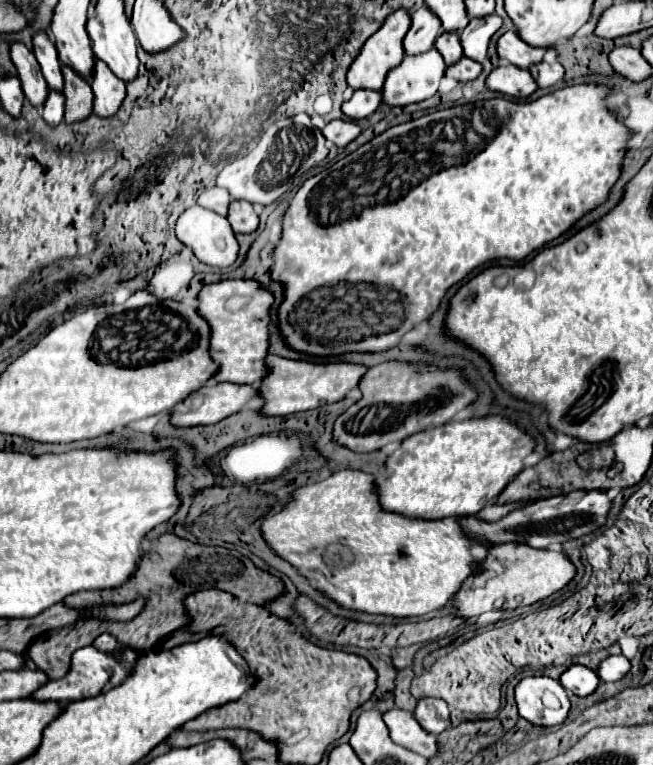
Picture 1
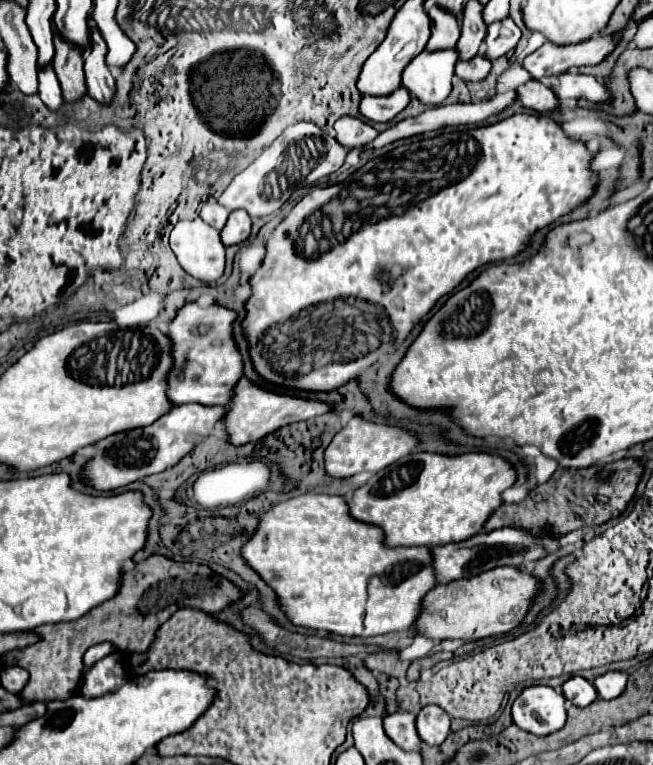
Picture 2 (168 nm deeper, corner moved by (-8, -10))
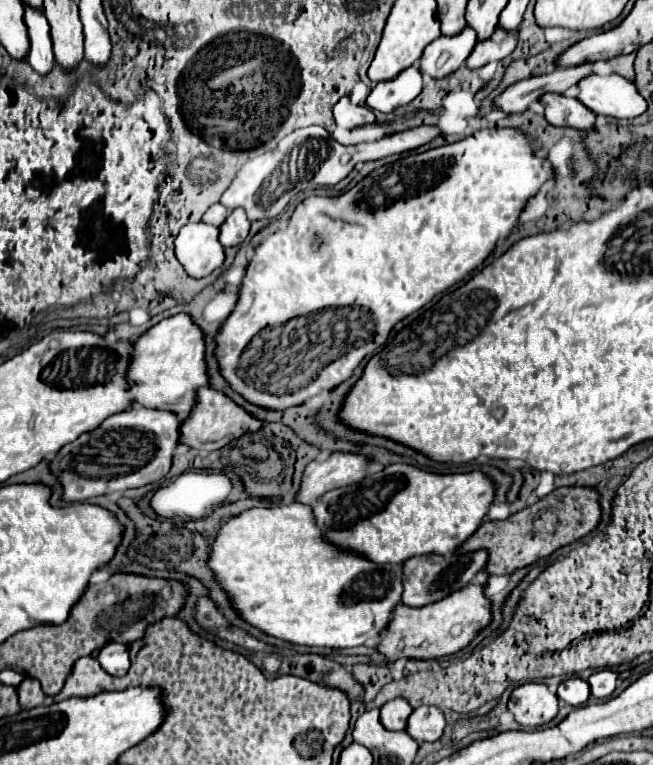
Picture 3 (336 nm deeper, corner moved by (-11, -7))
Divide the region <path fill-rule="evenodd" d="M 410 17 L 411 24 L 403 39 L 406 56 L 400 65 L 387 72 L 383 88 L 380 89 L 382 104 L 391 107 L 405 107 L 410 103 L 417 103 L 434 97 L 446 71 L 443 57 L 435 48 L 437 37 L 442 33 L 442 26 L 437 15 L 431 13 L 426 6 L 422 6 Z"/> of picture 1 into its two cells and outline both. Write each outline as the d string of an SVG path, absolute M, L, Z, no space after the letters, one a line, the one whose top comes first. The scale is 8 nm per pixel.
M426 6L411 14L411 24L403 39L406 55L420 55L435 48L437 37L442 33L442 26L437 15Z
M436 48L420 55L406 55L400 65L387 72L380 89L382 104L405 107L434 97L445 71L443 57Z

